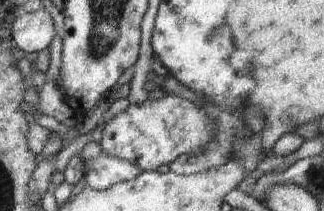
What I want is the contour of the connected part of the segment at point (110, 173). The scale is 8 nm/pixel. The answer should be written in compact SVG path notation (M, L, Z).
M101 151L97 158L93 158L87 166L85 174L86 187L91 190L107 190L119 184L119 182L135 180L141 174L137 164L119 160L115 156L109 156Z

